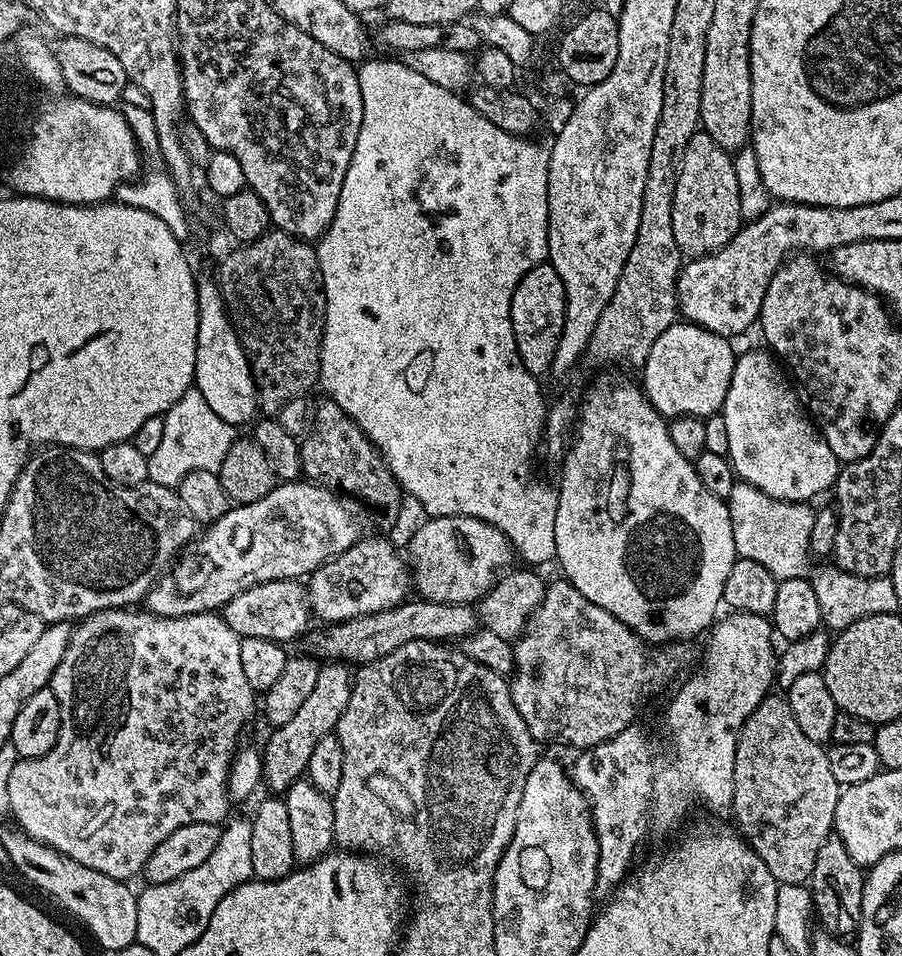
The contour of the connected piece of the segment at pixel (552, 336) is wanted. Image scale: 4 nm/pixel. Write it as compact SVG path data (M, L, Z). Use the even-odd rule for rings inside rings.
M550 262L534 266L520 279L510 302L510 318L518 354L522 358L522 366L526 366L532 376L543 377L543 372L547 373L551 369L565 314L566 290L562 286L562 278L558 278L558 270L554 270Z

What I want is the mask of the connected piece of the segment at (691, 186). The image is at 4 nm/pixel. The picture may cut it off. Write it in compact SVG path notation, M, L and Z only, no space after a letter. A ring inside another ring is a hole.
M697 130L686 142L686 150L680 156L674 190L672 211L674 242L678 242L685 257L709 256L734 238L741 228L738 206L738 178L734 178L732 156L710 134Z

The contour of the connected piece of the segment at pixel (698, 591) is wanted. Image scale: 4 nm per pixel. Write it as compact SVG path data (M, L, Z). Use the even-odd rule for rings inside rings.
M596 384L584 396L584 404L579 409L574 425L574 435L562 457L564 469L560 472L558 483L558 518L554 518L554 546L556 547L555 563L560 564L563 579L569 580L586 598L594 602L594 606L602 606L610 614L618 617L626 627L637 633L641 640L652 646L664 646L669 642L684 642L687 636L695 632L703 633L711 629L722 608L726 578L730 575L730 566L738 559L734 546L734 526L730 518L730 510L725 500L710 494L706 486L702 486L702 478L698 478L693 461L680 456L670 442L668 425L665 417L659 416L654 406L644 397L643 387L632 384Z

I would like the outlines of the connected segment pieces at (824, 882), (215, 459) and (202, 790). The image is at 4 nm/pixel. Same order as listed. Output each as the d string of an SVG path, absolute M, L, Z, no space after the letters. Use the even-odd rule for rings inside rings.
M835 834L828 836L818 846L818 858L814 858L814 870L810 881L814 916L820 919L819 927L831 936L848 938L859 929L862 910L862 890L865 873L847 853L846 846Z
M191 387L170 406L170 410L163 415L164 427L162 442L158 445L158 450L148 458L148 479L153 484L163 488L175 489L184 477L185 472L194 470L210 470L216 472L222 458L226 458L226 450L238 438L238 432L233 425L227 424L210 406L206 403L206 398Z
M109 608L93 612L73 627L66 654L62 656L58 670L54 670L50 685L60 707L58 742L45 756L33 760L17 759L14 770L10 770L8 787L8 812L20 823L17 824L19 831L58 850L66 858L74 858L74 862L82 862L88 870L98 870L121 882L131 881L131 876L139 877L150 854L154 854L154 850L158 850L160 843L170 838L174 830L182 830L182 826L190 826L194 822L223 825L229 819L228 775L242 744L240 735L244 732L244 723L258 708L257 697L242 670L242 657L238 650L242 637L226 626L223 615L199 612L189 616L153 616L147 610L136 611L140 610Z

